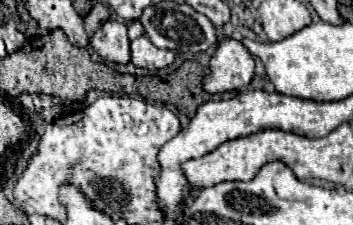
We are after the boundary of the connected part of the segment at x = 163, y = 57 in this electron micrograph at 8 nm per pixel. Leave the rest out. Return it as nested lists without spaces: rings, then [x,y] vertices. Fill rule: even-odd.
[[[140,36],[132,40],[132,60],[134,66],[138,68],[166,68],[174,62],[174,52],[172,50],[160,50],[156,48],[148,36]]]

